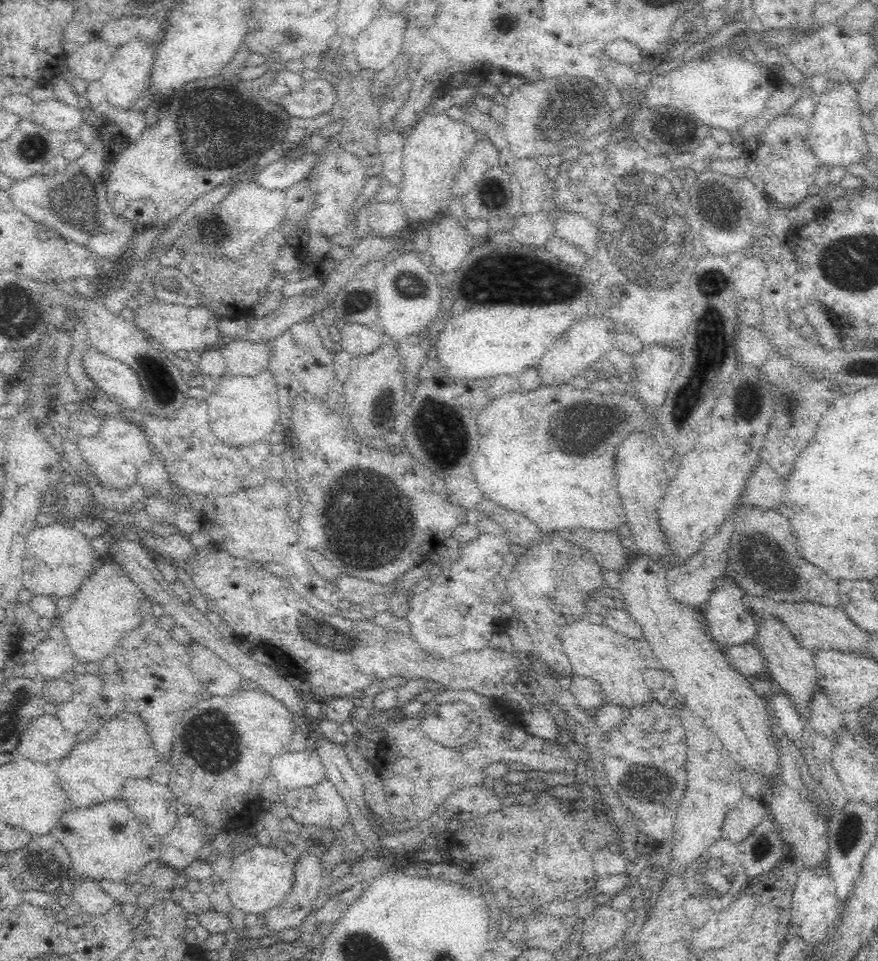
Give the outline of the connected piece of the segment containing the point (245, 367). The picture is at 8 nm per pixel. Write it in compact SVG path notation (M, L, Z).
M225 340L219 345L224 357L224 372L234 376L256 376L262 371L268 370L268 356L270 342L252 342L240 340Z

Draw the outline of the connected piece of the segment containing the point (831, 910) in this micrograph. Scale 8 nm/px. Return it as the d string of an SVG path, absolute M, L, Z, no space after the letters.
M799 864L797 872L798 878L791 896L791 921L788 936L794 937L796 935L802 941L806 941L806 944L811 945L820 941L827 934L834 918L838 916L836 913L838 910L836 889L826 865L820 866L820 868L810 868Z

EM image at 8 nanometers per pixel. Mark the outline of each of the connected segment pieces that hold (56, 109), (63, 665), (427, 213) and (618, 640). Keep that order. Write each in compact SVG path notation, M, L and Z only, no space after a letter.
M46 100L44 106L38 108L38 122L46 128L46 130L76 130L80 126L80 122L87 114L80 114L76 108L70 108L66 104L62 104L59 100Z
M46 640L44 644L38 643L33 651L33 656L36 656L35 665L44 678L60 678L74 664L74 658L68 648L60 646L54 640Z
M444 113L425 114L419 122L405 135L403 146L403 181L398 203L405 209L405 213L413 222L428 224L446 211L448 194L452 186L452 176L462 166L462 160L470 154L476 144L477 136L472 124L454 122Z
M586 618L570 622L560 630L562 650L573 666L573 675L590 678L604 684L606 700L618 706L636 706L652 701L651 688L645 683L646 663L635 639L616 632L603 623L592 623Z

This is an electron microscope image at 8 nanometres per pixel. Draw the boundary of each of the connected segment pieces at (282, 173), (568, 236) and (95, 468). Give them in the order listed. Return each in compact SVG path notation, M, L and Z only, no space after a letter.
M306 153L296 160L278 159L253 176L258 185L268 189L290 188L292 184L300 182L319 162L317 154Z
M560 211L557 218L552 220L552 225L554 234L577 246L588 258L596 255L598 230L583 214Z
M106 416L102 418L96 436L78 441L76 456L85 466L85 470L94 474L100 486L125 490L136 486L139 468L154 457L149 443L145 431L137 424L120 416Z

